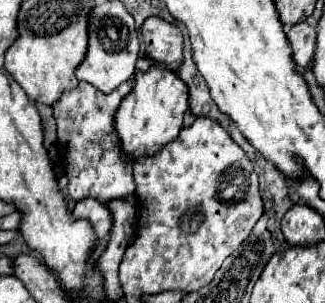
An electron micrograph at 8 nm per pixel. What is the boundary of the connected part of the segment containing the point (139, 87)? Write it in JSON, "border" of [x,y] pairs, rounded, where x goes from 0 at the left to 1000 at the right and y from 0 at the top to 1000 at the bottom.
{"border":[[[477,211],[452,238],[422,238],[409,297],[378,323],[354,376],[354,416],[378,502],[422,528],[428,515],[458,515],[471,495],[495,495],[495,482],[532,469],[563,422],[563,376],[575,356],[575,284],[538,238]]]}

